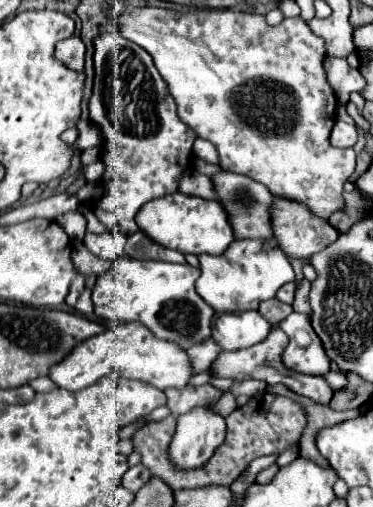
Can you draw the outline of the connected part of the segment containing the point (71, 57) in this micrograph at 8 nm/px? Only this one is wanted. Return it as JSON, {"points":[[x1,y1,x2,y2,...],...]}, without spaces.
{"points":[[76,34,56,44,56,56,74,70,84,70,84,50,84,42]]}

